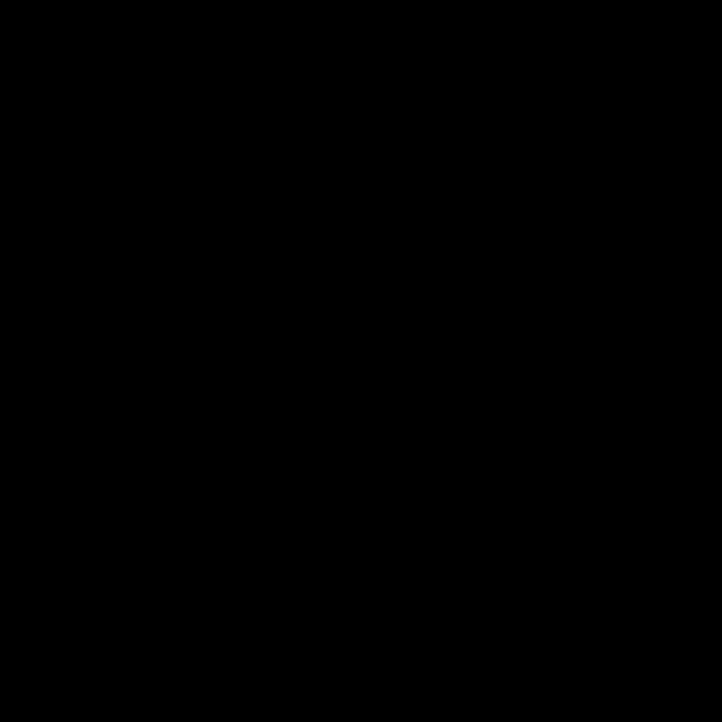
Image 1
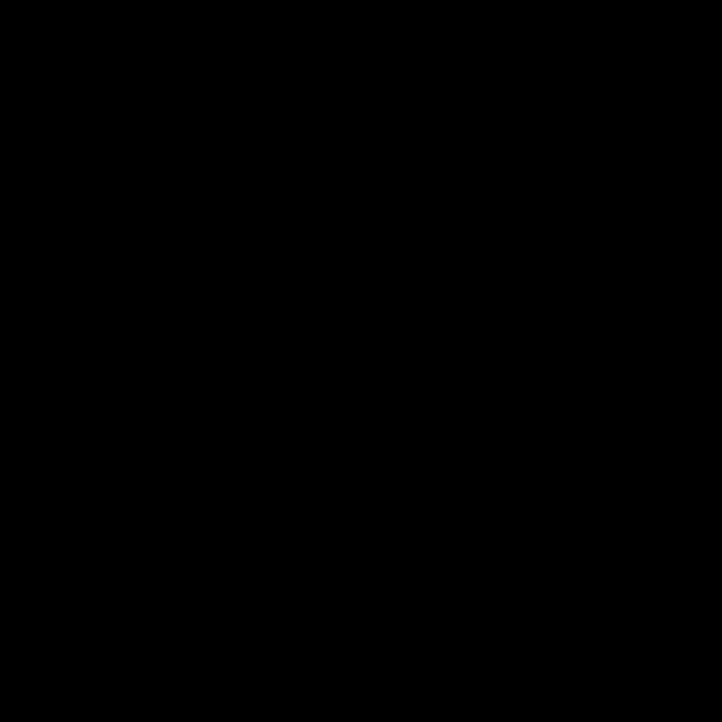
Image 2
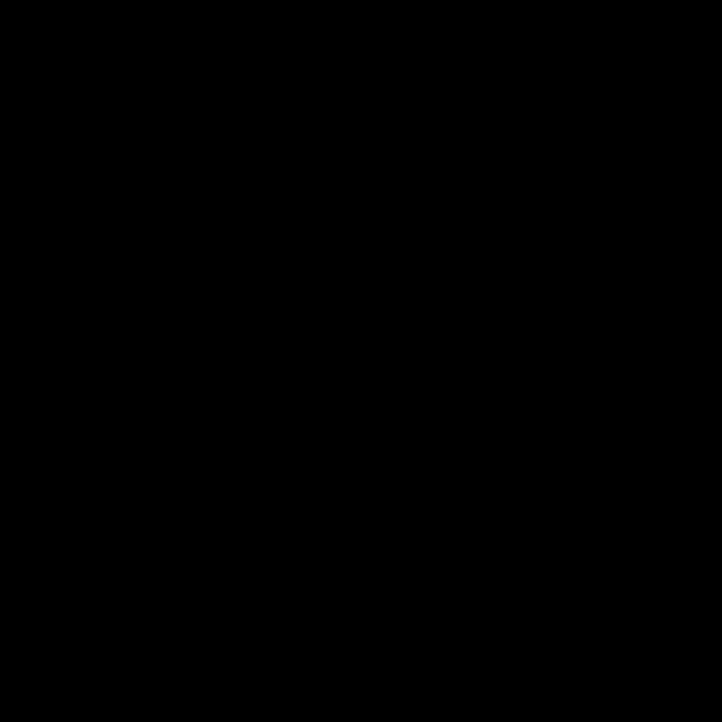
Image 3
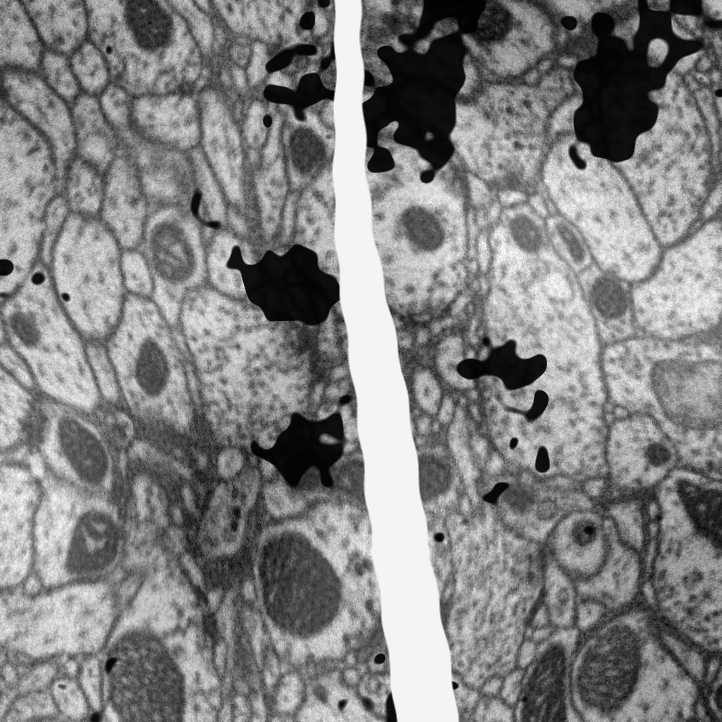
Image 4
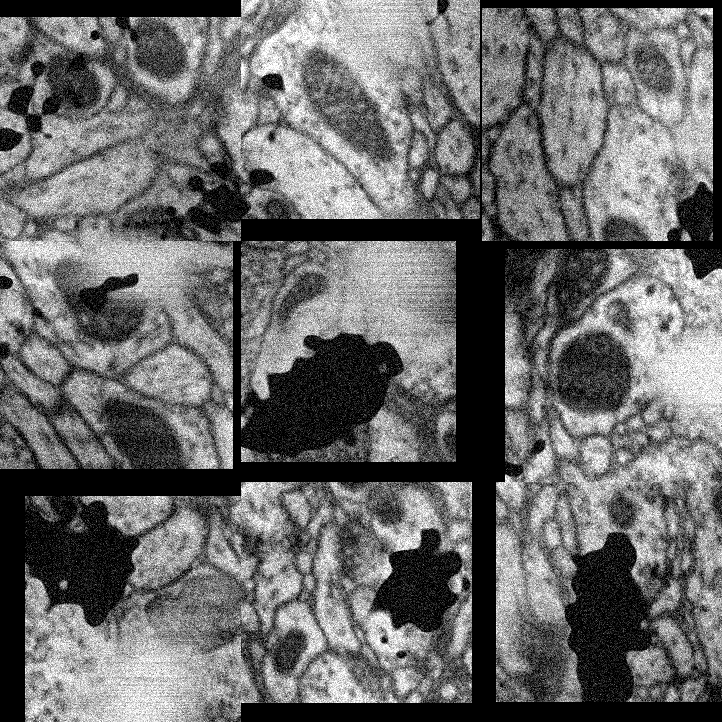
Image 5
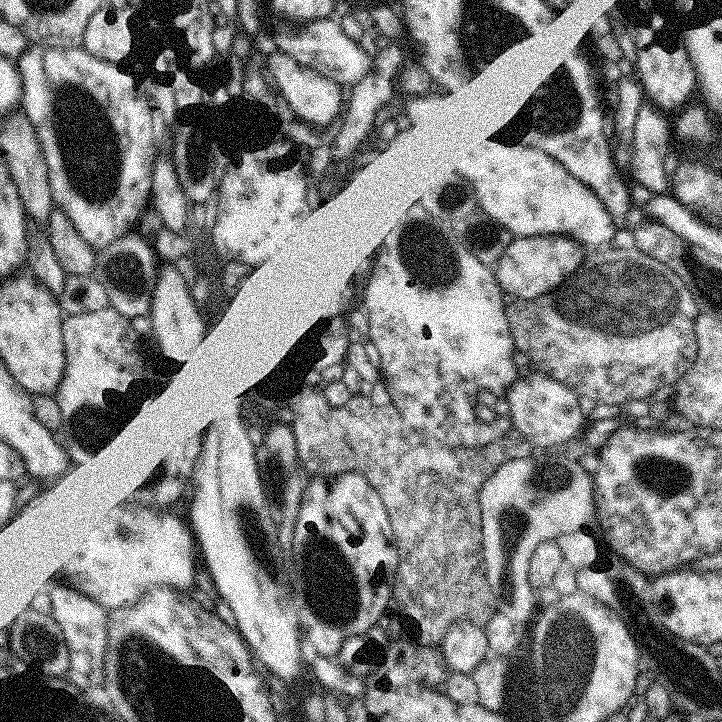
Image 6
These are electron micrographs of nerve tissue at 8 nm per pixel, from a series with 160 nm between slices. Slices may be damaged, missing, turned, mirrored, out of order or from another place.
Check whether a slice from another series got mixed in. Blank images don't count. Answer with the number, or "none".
none

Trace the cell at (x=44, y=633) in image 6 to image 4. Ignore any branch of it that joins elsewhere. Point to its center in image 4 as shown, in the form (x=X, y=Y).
(x=74, y=703)

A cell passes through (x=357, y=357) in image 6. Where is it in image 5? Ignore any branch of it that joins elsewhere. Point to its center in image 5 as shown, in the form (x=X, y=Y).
(x=666, y=629)

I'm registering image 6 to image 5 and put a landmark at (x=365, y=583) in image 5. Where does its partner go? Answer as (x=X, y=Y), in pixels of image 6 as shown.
(x=272, y=33)

